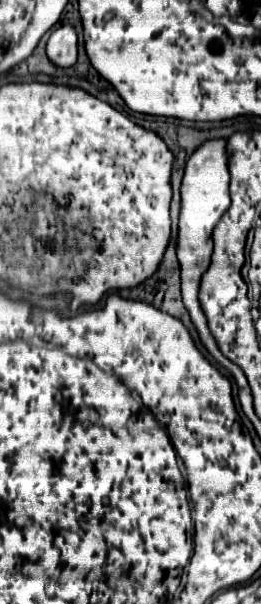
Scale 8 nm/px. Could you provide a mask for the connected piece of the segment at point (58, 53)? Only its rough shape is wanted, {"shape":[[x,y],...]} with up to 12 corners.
{"shape":[[71,25],[51,33],[47,57],[57,67],[77,61],[77,33]]}

